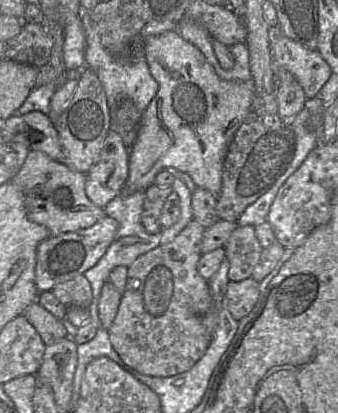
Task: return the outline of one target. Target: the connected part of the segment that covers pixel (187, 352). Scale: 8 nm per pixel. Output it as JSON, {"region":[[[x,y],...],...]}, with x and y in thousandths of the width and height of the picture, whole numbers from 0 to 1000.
{"region":[[[571,530],[506,586],[411,620],[379,646],[373,700],[320,804],[364,877],[417,906],[503,913],[550,901],[621,838],[627,814],[595,772],[636,741],[618,683],[586,659],[604,559]]]}

